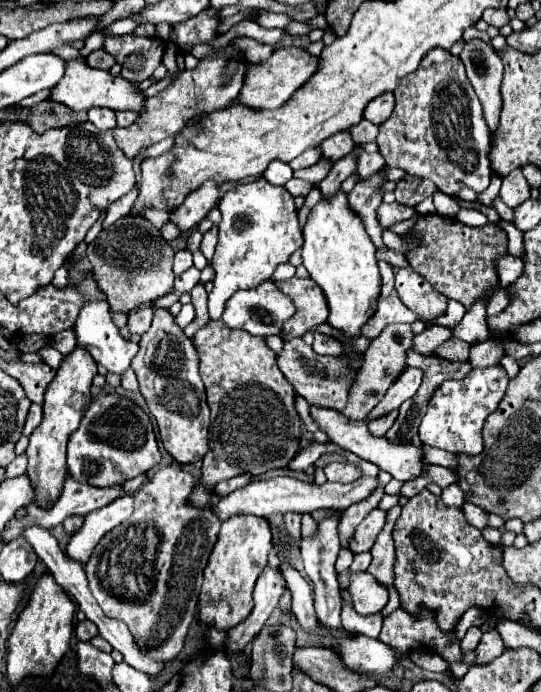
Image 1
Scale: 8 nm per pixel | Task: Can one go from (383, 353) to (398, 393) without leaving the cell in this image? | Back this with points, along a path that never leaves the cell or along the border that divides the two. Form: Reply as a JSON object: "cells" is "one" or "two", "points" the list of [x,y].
{"cells":"two","points":[[363,421],[363,418],[384,398],[386,391],[392,386],[392,383],[395,383],[395,378],[407,366]]}

